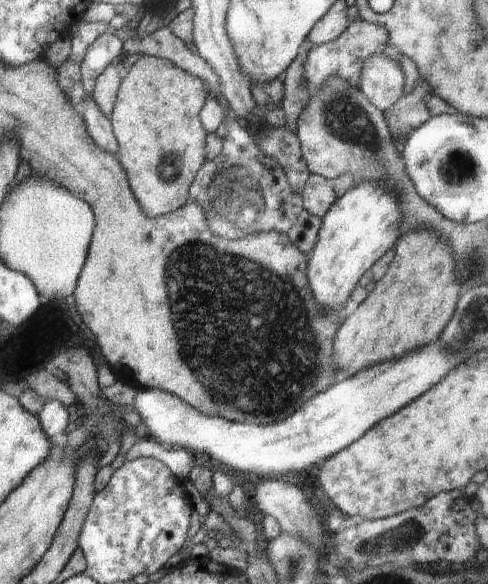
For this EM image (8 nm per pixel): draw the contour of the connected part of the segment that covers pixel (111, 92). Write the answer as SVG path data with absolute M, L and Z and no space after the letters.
M124 54L118 55L97 78L94 90L91 92L99 109L108 117L116 102L117 90L126 70L125 64Z

